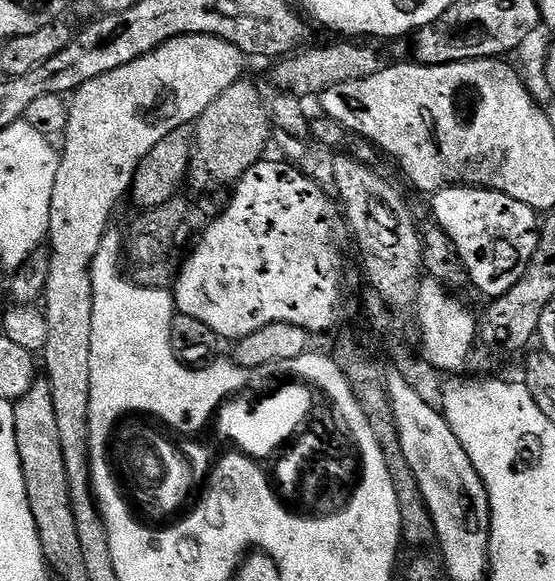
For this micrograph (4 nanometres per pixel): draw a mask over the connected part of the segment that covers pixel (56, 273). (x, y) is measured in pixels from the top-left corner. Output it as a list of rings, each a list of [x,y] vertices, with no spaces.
[[[183,35],[182,37],[174,37],[170,41],[166,41],[158,49],[154,49],[150,53],[146,53],[142,57],[138,57],[138,61],[130,61],[130,65],[122,65],[122,69],[110,69],[110,73],[102,73],[98,77],[94,77],[94,81],[86,81],[86,85],[82,85],[78,90],[72,92],[70,102],[68,103],[68,120],[66,121],[66,129],[62,136],[64,142],[64,151],[59,152],[58,173],[54,181],[54,193],[50,201],[50,225],[48,226],[47,246],[52,246],[52,255],[48,259],[48,276],[46,277],[46,289],[42,300],[42,312],[45,317],[48,332],[46,333],[46,343],[42,352],[42,367],[48,370],[46,375],[47,383],[52,386],[52,396],[54,397],[54,417],[58,417],[58,437],[62,445],[62,453],[64,454],[64,464],[66,465],[66,473],[68,474],[68,492],[70,493],[70,501],[72,502],[72,512],[74,513],[74,521],[78,529],[78,535],[96,535],[96,531],[104,528],[102,511],[99,506],[95,507],[94,496],[92,494],[92,476],[88,469],[88,401],[90,399],[90,333],[92,332],[92,314],[94,313],[94,301],[92,300],[92,262],[98,253],[98,249],[102,245],[105,235],[109,234],[110,227],[108,222],[112,219],[112,210],[120,203],[120,198],[129,194],[132,178],[136,175],[136,167],[140,164],[140,159],[146,157],[146,153],[150,153],[150,149],[154,149],[154,145],[158,145],[158,141],[162,141],[170,133],[187,128],[189,125],[195,124],[202,113],[206,113],[206,109],[210,105],[210,101],[218,101],[218,97],[222,97],[222,93],[226,93],[226,89],[230,89],[230,85],[241,82],[240,75],[240,59],[242,60],[242,52],[234,45],[230,45],[226,41],[222,41],[213,35]]]

